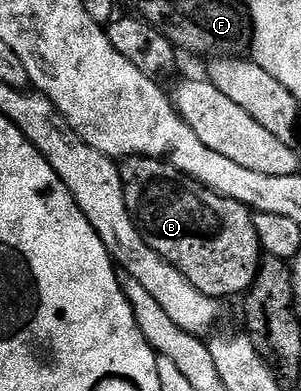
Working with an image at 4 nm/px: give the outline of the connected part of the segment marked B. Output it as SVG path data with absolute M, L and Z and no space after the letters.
M132 155L121 160L120 170L126 207L140 224L147 245L209 299L245 296L264 258L250 208L181 175L164 159Z

